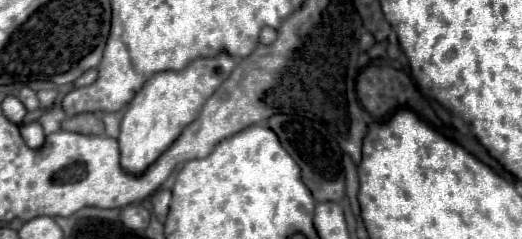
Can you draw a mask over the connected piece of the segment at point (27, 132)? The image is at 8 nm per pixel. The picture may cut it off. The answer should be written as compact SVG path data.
M30 122L30 124L20 124L20 132L22 132L22 138L24 142L30 146L30 148L40 148L44 144L44 130L40 126L40 122Z

